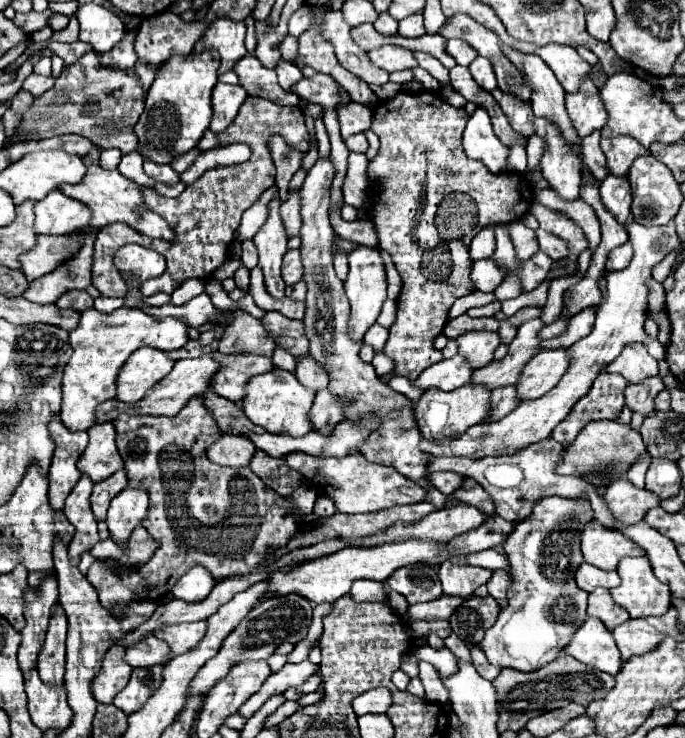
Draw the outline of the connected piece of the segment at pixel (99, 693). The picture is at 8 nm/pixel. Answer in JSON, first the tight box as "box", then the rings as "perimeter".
{"box":[92,646,132,704],"perimeter":[[[112,646],[106,652],[102,670],[92,680],[92,696],[98,702],[110,704],[114,694],[118,694],[130,680],[132,668],[124,662],[124,646]]]}

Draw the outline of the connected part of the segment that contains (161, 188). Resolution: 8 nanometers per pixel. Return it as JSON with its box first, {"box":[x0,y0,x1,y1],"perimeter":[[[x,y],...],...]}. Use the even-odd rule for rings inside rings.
{"box":[154,181,186,198],"perimeter":[[[180,181],[175,185],[166,185],[162,182],[156,182],[154,188],[162,194],[162,196],[170,196],[170,198],[178,197],[186,188],[186,185]]]}

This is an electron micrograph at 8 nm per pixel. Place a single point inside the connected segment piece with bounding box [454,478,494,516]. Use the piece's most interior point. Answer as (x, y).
(471, 492)

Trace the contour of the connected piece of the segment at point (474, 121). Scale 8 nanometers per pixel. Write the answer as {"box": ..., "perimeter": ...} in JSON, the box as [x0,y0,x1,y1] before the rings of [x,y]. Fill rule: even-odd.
{"box":[464,108,508,172],"perimeter":[[[476,108],[464,130],[464,152],[490,166],[492,172],[504,172],[508,164],[508,148],[492,132],[490,116],[484,108]]]}

